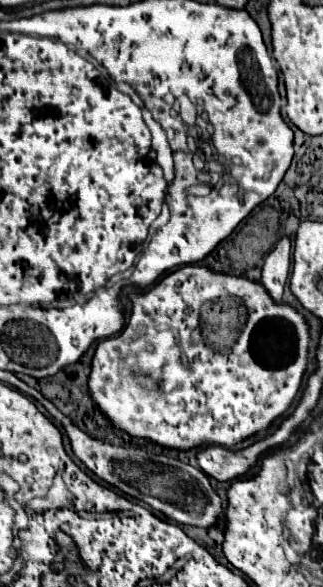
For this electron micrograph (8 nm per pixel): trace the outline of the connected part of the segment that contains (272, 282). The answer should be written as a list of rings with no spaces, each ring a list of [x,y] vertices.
[[[283,235],[275,245],[275,249],[267,255],[259,277],[259,283],[267,289],[267,295],[273,301],[279,301],[285,291],[289,267],[291,267],[291,243],[289,237]]]

